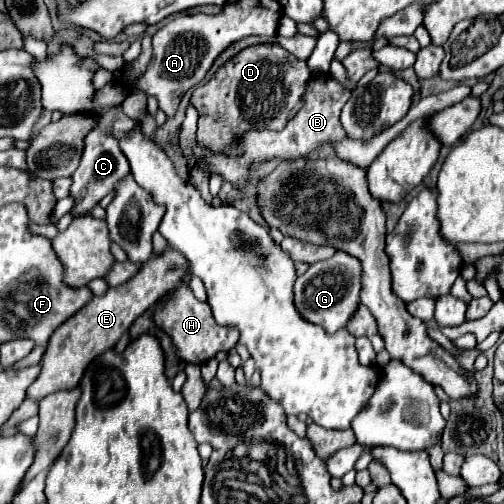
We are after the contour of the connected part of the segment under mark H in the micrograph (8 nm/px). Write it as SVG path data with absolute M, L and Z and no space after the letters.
M178 286L174 296L166 304L160 304L156 308L154 320L174 340L178 356L190 364L204 364L206 360L214 358L220 350L230 350L238 342L236 328L218 326L216 320L212 320L212 310L208 308L208 302L198 302L188 286Z

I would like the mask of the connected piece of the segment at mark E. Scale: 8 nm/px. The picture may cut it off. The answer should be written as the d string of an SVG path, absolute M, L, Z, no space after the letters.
M166 250L160 256L152 256L142 266L142 270L126 284L108 288L104 296L94 296L92 302L88 302L80 312L76 312L76 316L70 316L64 324L60 324L60 330L56 330L52 334L52 340L48 340L48 346L40 362L40 376L28 388L28 398L40 402L44 396L52 392L76 388L86 366L112 344L116 344L120 336L128 332L132 322L138 316L142 316L150 306L154 306L168 290L176 288L186 270L186 258L176 250Z

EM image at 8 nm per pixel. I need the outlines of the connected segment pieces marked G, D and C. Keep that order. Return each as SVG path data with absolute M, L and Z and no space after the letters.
M336 250L336 254L324 262L312 264L294 284L294 302L300 314L326 328L328 334L334 334L340 328L346 328L350 318L360 306L360 288L362 288L362 268L360 260L348 256L346 252Z
M254 44L244 50L240 50L236 56L232 56L204 86L198 86L192 92L190 102L196 106L200 118L198 118L198 140L208 144L216 152L228 152L236 154L236 136L240 136L246 130L282 130L288 120L298 112L302 106L302 92L304 82L310 78L310 68L304 60L294 58L288 50L284 50L280 44Z
M94 128L86 140L84 140L84 156L82 162L78 166L78 170L72 174L72 192L70 196L76 198L76 206L72 208L74 214L84 216L88 214L88 210L100 202L100 198L104 198L106 194L110 194L114 190L114 186L130 174L130 164L128 158L124 156L124 152L120 152L120 144L116 144L114 136L108 136L108 132L104 132L104 128Z

